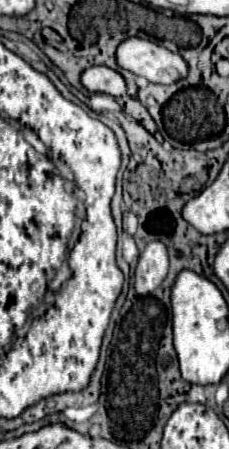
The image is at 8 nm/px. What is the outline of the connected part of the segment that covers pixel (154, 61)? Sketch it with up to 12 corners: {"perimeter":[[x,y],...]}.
{"perimeter":[[138,36],[122,40],[120,68],[154,84],[186,76],[180,54]]}

